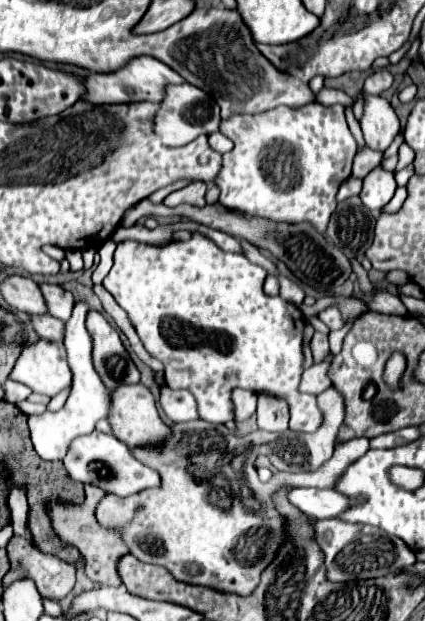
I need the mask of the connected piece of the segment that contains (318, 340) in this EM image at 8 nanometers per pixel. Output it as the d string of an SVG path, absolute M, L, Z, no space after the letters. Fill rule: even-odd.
M315 333L313 339L311 339L311 349L313 349L315 363L325 361L325 359L331 355L331 351L329 351L329 335L325 335L325 333Z

